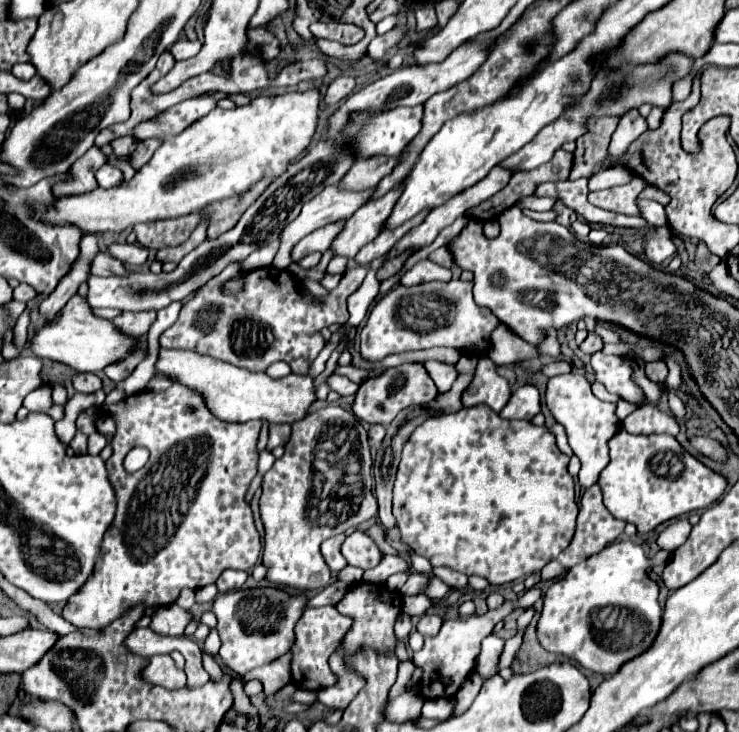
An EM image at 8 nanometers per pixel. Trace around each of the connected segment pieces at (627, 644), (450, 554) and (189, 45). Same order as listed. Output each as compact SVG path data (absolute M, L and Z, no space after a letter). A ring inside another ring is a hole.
M629 540L613 542L599 554L573 566L545 592L543 610L537 622L539 644L547 652L571 658L591 672L615 674L627 662L627 658L635 658L651 646L661 624L661 606L657 600L659 584L651 582L651 576L647 574L649 566L651 562L647 560L643 548Z
M471 406L471 408L461 408L459 412L453 414L433 416L421 426L417 426L417 430L403 446L403 456L393 488L393 516L401 532L401 540L415 554L425 556L433 566L447 566L463 574L477 574L487 578L491 584L507 584L527 574L539 572L547 562L555 560L565 550L565 546L569 546L575 532L579 506L575 497L575 481L567 472L567 464L569 456L557 448L551 430L547 426L535 426L531 420L505 420L499 418L499 414L489 410L487 406Z
M181 38L181 40L177 40L169 50L171 50L171 54L175 56L175 60L185 60L185 58L195 56L195 54L197 54L197 48L199 48L199 42L197 42L197 40L191 42L191 40L187 40L187 38Z

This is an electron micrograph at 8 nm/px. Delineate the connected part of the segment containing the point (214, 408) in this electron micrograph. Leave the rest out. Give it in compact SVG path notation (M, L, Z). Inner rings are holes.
M163 350L155 370L163 376L169 376L175 382L181 382L197 392L201 392L207 400L209 410L229 422L247 422L267 418L271 424L293 424L301 420L309 406L317 400L313 392L313 378L289 374L285 378L273 380L263 372L249 372L227 362L215 360L211 356L201 356L189 350Z

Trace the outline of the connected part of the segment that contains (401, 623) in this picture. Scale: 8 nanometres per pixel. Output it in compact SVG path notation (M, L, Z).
M403 614L403 616L399 616L397 618L397 624L395 624L395 634L397 634L397 638L399 640L407 640L409 638L409 632L411 632L411 618L407 616L407 614Z

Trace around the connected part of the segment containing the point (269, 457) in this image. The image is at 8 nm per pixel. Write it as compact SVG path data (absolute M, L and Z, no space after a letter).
M263 450L261 456L259 456L259 468L257 468L257 470L259 470L259 476L265 476L265 474L271 470L273 462L275 462L275 456L273 456L271 452Z

